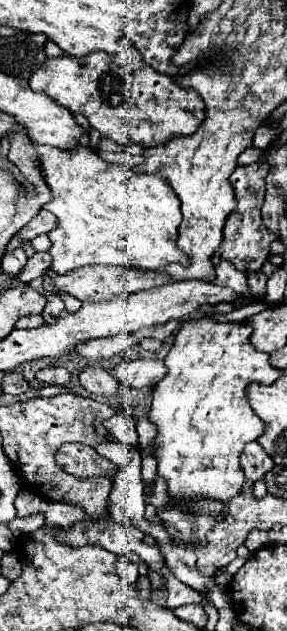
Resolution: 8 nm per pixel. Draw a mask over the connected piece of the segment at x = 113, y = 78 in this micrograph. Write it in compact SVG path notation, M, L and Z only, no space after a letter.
M136 49L120 57L92 51L80 59L68 55L46 59L30 77L30 87L32 91L46 91L58 105L72 113L82 113L102 137L122 147L152 147L176 135L192 135L206 117L204 103L194 89L184 89L172 77L154 71L142 61Z

